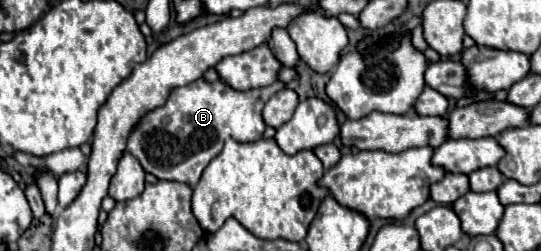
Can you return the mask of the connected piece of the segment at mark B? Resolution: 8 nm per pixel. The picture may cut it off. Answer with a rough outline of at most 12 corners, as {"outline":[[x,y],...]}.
{"outline":[[222,79],[172,91],[126,149],[158,179],[194,187],[226,137],[262,139],[284,87]]}

